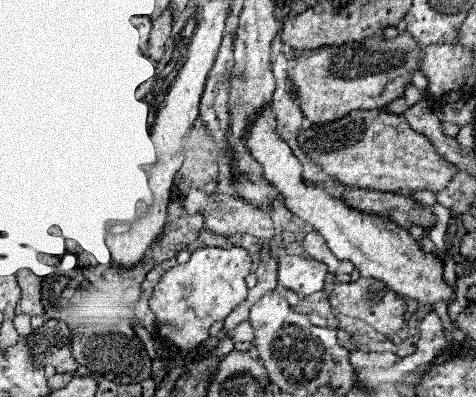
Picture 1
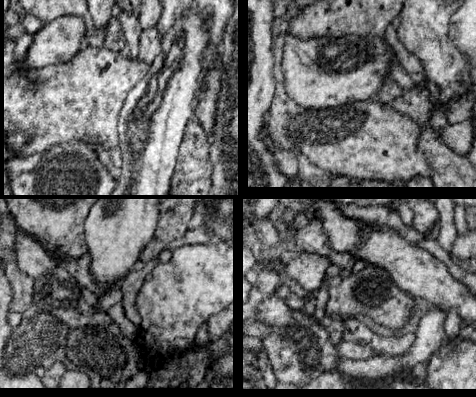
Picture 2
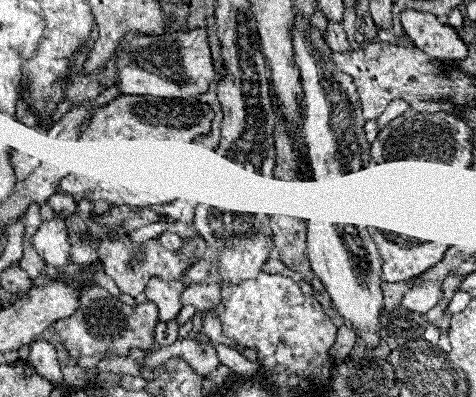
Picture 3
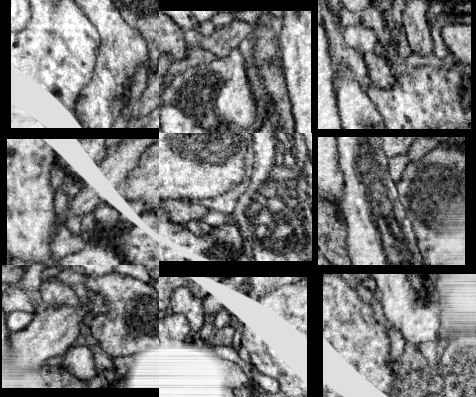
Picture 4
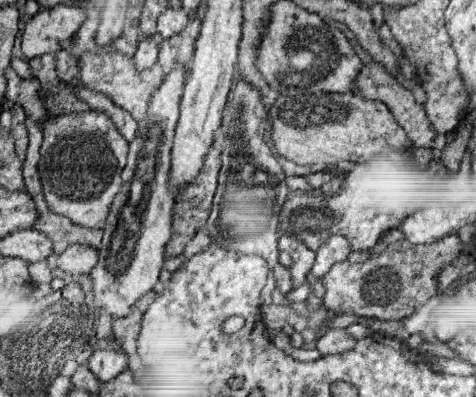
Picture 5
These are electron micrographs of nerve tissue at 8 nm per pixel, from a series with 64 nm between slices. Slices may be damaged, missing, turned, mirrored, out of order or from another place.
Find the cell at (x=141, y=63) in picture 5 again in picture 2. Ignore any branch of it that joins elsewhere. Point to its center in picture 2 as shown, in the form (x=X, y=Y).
(x=149, y=47)

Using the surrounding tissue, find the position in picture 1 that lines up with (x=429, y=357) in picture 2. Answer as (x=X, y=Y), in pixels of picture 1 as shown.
(x=430, y=363)

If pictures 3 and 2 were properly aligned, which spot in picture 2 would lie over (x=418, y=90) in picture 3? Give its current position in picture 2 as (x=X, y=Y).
(x=65, y=110)

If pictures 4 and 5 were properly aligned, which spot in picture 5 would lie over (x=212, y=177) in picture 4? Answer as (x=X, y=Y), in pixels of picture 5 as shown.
(x=311, y=145)

